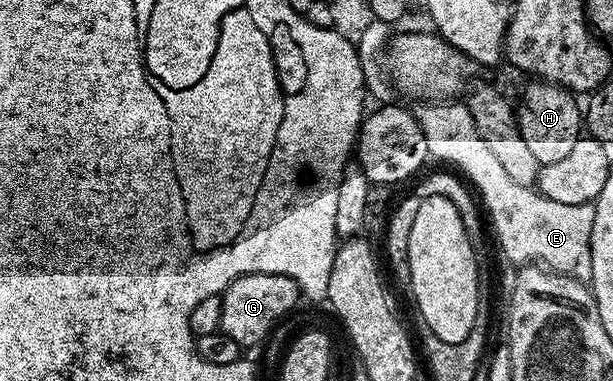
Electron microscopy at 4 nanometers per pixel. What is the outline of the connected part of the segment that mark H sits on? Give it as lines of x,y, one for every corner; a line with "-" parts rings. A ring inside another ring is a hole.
533,78
521,92
521,101
516,101
517,124
521,128
528,148
541,164
559,162
575,147
575,142
583,135
583,112
575,101
574,93
559,84

